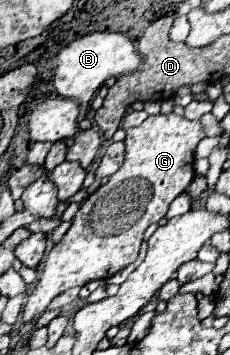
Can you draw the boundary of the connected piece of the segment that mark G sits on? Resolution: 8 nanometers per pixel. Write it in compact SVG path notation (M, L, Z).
M160 113L160 115L148 117L142 125L126 131L126 155L124 155L122 167L108 179L106 185L96 189L82 203L82 207L78 209L78 213L72 219L68 233L48 253L42 277L40 277L38 285L32 289L28 303L24 305L24 311L22 311L24 321L30 321L36 315L40 315L58 293L62 293L70 287L76 287L76 285L86 285L88 281L94 281L94 279L106 279L106 277L118 273L122 267L136 261L146 227L160 221L166 215L170 203L180 193L184 193L188 189L188 185L192 183L192 179L194 179L194 147L198 145L198 141L202 137L204 135L202 135L202 127L198 121L190 121L190 119L178 117L174 113L170 113L170 115Z

